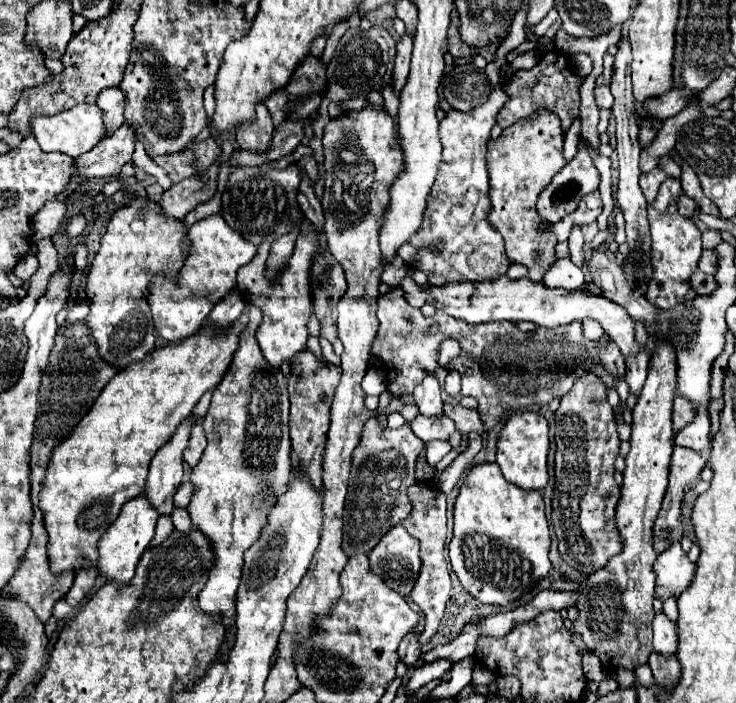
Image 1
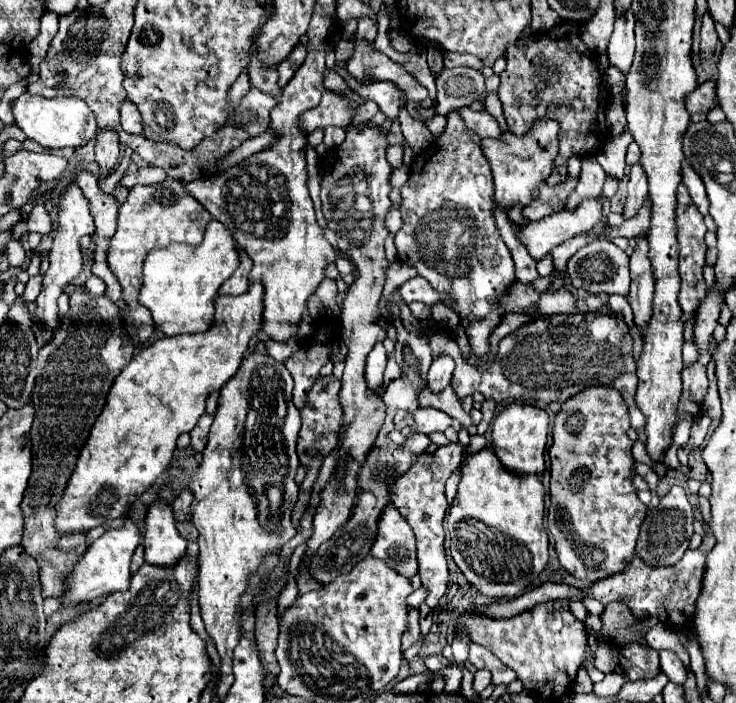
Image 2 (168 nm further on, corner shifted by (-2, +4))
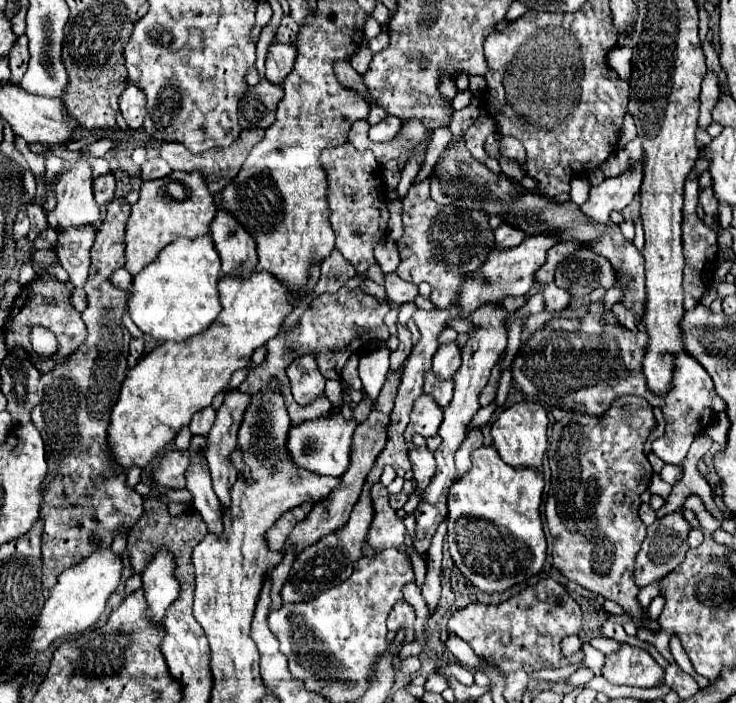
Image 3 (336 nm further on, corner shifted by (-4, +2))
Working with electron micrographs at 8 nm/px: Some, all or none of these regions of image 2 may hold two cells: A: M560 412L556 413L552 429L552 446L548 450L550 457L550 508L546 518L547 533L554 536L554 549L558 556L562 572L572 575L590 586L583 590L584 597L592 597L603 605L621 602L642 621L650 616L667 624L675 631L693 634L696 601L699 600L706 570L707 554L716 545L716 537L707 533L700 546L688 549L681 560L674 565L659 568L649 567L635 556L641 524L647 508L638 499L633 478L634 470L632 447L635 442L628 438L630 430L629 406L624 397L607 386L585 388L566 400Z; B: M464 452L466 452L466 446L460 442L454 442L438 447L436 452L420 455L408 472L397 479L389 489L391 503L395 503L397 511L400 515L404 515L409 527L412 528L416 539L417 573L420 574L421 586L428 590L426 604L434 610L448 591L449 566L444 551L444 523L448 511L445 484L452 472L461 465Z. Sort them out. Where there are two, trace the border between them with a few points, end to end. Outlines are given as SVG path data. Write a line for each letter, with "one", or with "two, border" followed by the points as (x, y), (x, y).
A: two, border (634, 555), (624, 570), (602, 578), (590, 585)
B: one

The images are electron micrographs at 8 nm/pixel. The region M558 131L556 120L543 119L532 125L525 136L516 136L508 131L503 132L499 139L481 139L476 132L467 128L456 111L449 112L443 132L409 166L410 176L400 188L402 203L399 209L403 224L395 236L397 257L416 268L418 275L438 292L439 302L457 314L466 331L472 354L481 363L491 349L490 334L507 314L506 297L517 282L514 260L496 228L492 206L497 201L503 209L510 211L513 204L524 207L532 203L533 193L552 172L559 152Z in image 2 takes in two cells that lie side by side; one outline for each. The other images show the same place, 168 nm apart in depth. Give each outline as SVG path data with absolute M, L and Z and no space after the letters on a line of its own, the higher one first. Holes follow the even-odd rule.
M453 111L449 112L440 136L434 138L429 148L419 154L411 165L410 176L400 188L402 203L399 209L403 224L395 236L397 257L416 268L418 275L438 292L439 302L457 314L466 331L472 354L482 363L491 349L488 338L507 314L505 300L517 282L512 254L502 241L493 218L495 186L490 163L482 154L480 136L469 130L461 116Z
M543 119L532 125L525 136L516 136L511 131L503 132L499 139L482 138L482 154L490 163L493 184L495 186L495 201L503 209L510 211L513 204L531 204L533 193L540 183L545 183L546 177L552 172L556 155L559 152L559 124L556 120Z

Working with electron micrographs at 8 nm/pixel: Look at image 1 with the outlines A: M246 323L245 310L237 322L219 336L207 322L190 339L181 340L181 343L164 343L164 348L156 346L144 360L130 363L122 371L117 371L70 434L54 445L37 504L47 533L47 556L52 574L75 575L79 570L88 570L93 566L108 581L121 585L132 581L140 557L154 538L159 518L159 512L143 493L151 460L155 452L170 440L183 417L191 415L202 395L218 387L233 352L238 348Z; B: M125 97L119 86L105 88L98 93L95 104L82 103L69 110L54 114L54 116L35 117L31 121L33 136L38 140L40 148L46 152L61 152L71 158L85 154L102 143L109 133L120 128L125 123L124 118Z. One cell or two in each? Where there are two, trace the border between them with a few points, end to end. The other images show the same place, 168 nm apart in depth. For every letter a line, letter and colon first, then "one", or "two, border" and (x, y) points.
A: two, border (142, 493), (135, 495), (120, 509), (117, 517), (97, 541), (97, 567)
B: two, border (95, 104), (101, 110), (109, 132)

